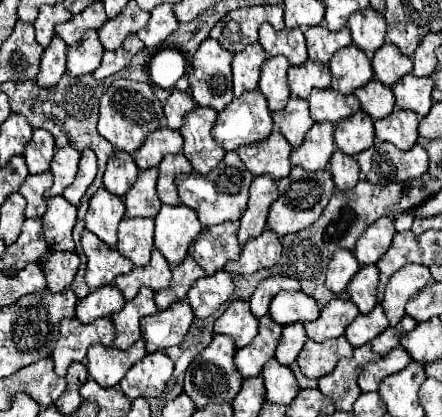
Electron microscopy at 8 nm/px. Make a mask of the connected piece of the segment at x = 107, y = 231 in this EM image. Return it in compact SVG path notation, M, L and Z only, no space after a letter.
M97 189L89 199L89 209L85 215L85 227L95 233L103 243L115 247L117 225L125 215L123 199L109 193L107 189Z

